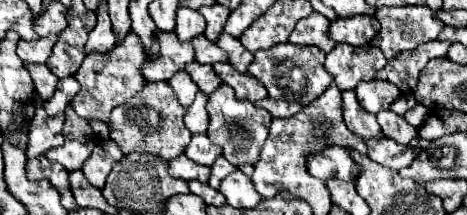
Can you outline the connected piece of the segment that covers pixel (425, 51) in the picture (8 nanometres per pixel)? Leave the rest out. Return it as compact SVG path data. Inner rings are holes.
M434 40L434 42L426 42L424 46L418 46L414 52L400 52L376 74L376 78L396 84L402 94L414 92L418 84L418 76L422 68L428 64L428 60L436 56L444 58L448 54L448 48L450 42Z

